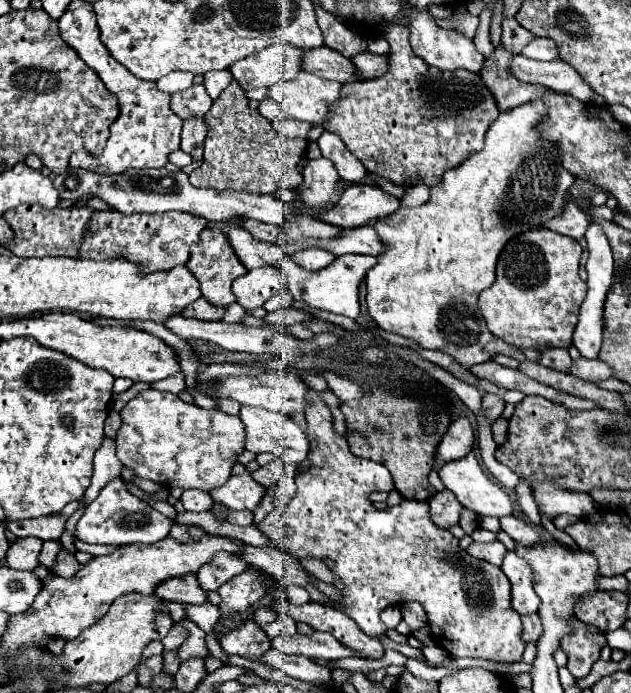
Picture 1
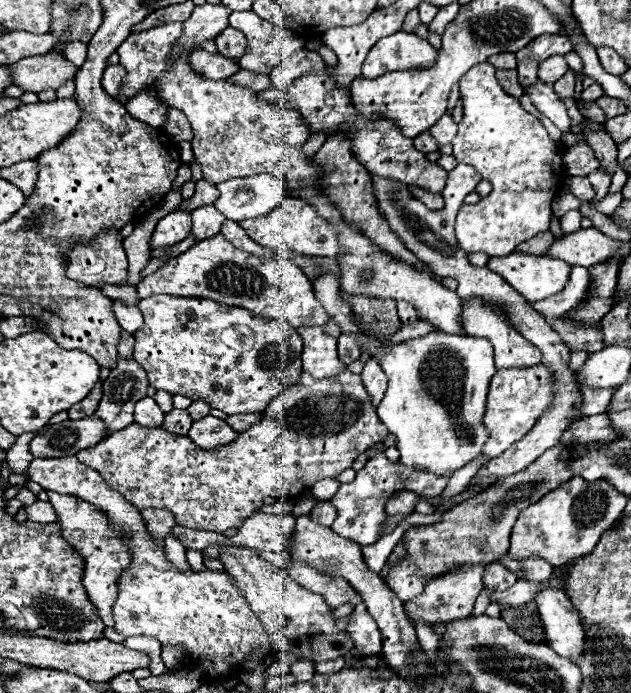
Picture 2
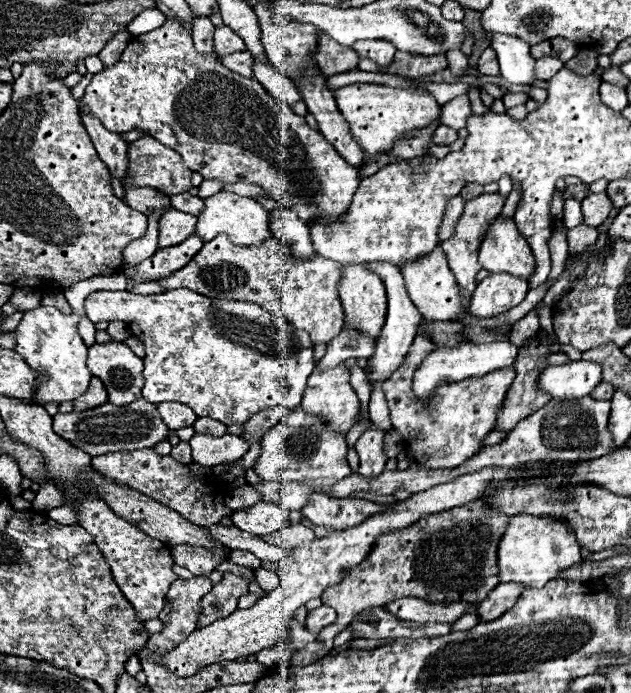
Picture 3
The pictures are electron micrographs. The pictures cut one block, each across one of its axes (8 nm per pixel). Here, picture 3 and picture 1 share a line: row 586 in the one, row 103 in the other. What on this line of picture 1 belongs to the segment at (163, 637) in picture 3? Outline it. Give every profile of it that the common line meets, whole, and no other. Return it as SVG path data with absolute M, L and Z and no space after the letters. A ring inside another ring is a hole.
M194 84L184 92L172 94L172 100L170 100L172 112L182 120L202 118L206 116L210 106L212 106L212 98L206 94L204 84Z

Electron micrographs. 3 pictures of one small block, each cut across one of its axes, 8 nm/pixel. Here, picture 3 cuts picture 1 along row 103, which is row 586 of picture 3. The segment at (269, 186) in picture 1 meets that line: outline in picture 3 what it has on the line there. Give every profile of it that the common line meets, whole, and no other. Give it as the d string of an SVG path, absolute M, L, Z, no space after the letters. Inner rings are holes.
M224 574L224 578L212 586L212 590L202 598L202 610L196 628L216 622L216 618L226 618L236 610L238 598L248 592L248 582L234 574Z

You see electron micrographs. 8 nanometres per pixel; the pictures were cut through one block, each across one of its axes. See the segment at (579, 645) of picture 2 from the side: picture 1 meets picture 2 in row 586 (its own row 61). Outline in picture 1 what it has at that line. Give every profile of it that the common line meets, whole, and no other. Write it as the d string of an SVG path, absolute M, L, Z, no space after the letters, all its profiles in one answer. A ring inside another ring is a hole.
M534 38L524 50L522 50L524 56L532 58L532 60L558 60L560 54L558 54L558 46L554 44L554 40L550 38Z

